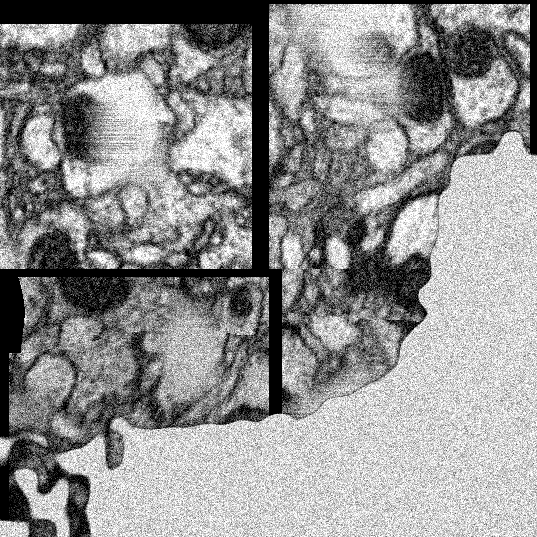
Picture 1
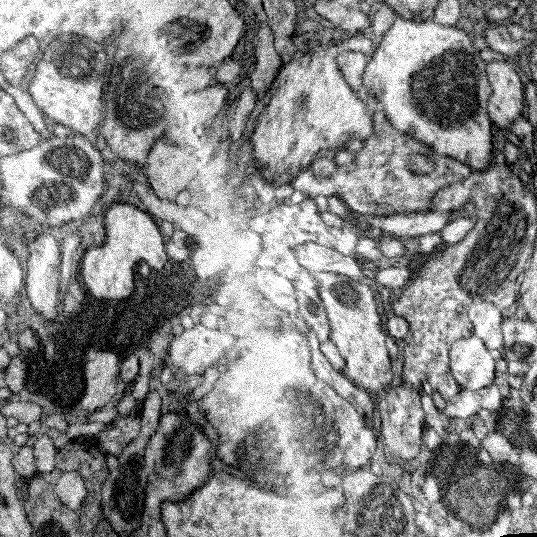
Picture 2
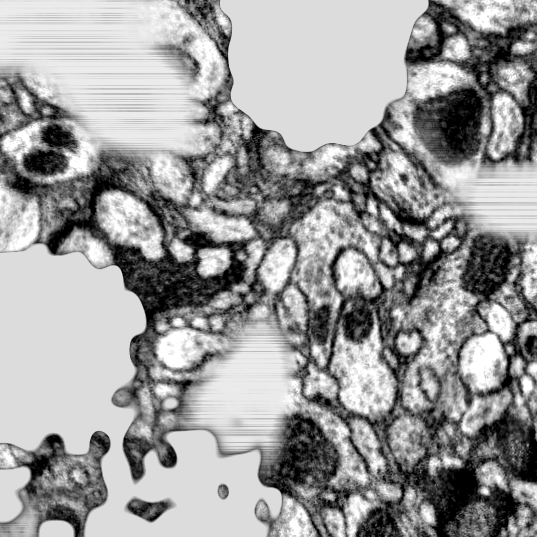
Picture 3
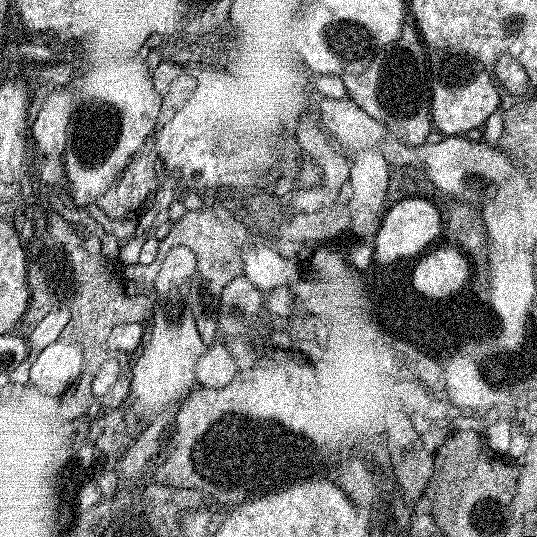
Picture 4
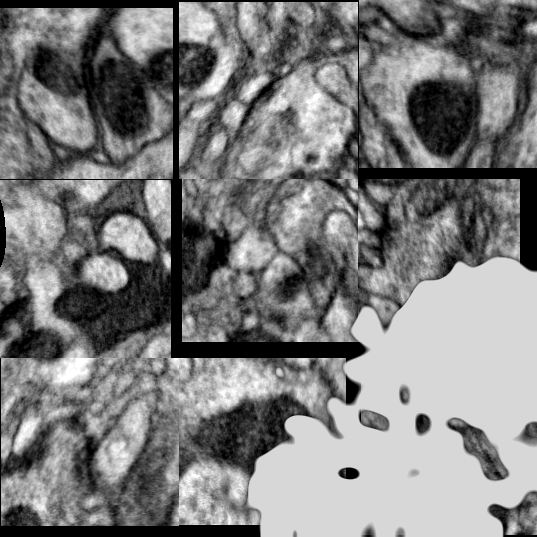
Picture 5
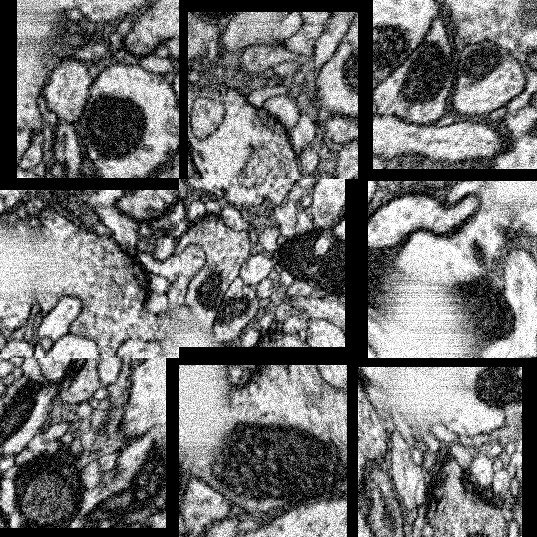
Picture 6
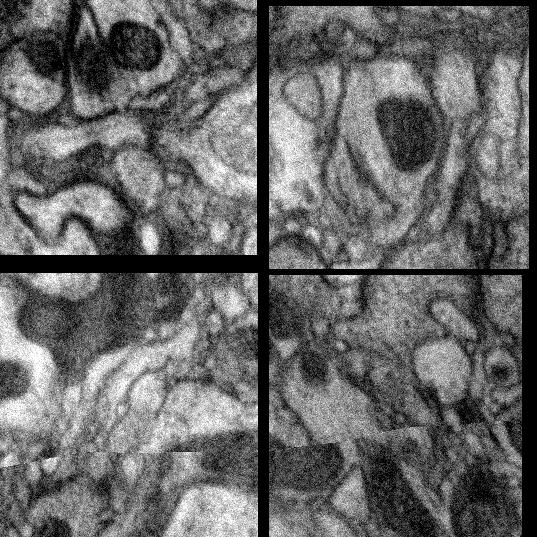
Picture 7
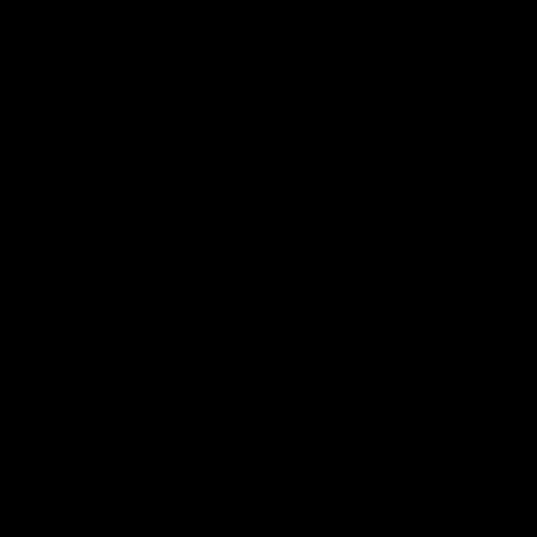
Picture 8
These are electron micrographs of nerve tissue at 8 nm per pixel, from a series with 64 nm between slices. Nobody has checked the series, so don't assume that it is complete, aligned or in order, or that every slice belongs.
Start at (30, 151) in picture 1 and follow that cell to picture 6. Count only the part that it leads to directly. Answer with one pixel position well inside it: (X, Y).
(68, 87)

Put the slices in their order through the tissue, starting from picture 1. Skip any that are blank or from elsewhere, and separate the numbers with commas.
1, 2, 3, 4, 5, 6, 7

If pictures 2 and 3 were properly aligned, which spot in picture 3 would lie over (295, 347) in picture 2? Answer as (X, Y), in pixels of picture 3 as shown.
(296, 376)

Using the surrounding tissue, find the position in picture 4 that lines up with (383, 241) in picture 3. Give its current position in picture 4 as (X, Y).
(153, 243)

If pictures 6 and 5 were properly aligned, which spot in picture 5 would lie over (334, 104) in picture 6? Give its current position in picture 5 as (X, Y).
(211, 94)

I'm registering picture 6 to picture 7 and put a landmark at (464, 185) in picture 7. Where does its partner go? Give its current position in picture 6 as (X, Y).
(60, 172)

